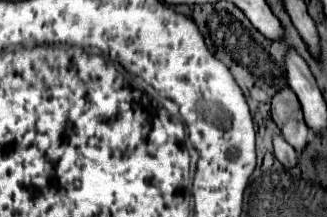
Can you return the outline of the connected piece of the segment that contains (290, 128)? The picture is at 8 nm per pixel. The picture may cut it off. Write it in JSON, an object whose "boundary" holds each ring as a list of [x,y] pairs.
{"boundary":[[[282,89],[272,99],[272,119],[278,125],[282,137],[302,153],[308,145],[308,127],[304,123],[302,107],[292,89]]]}

